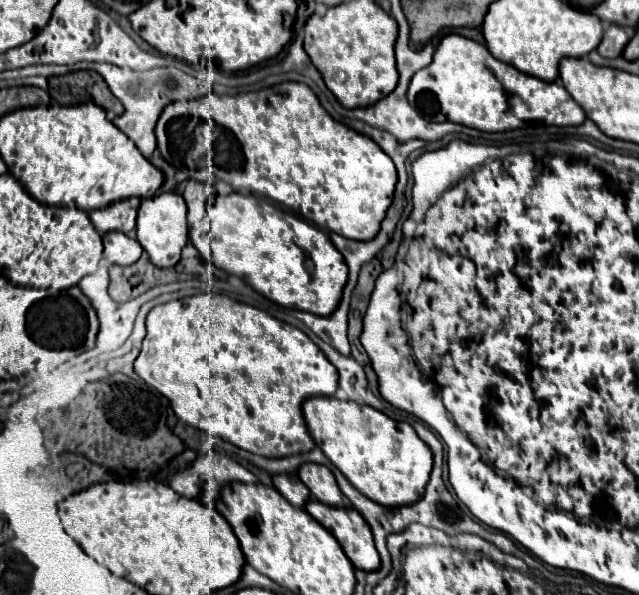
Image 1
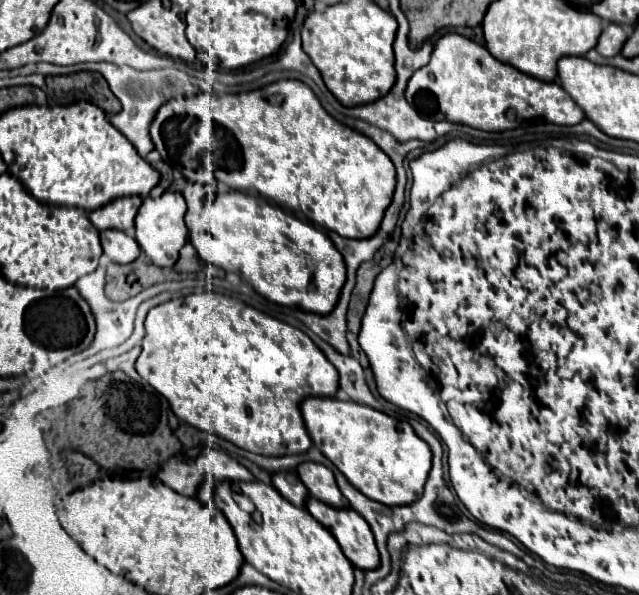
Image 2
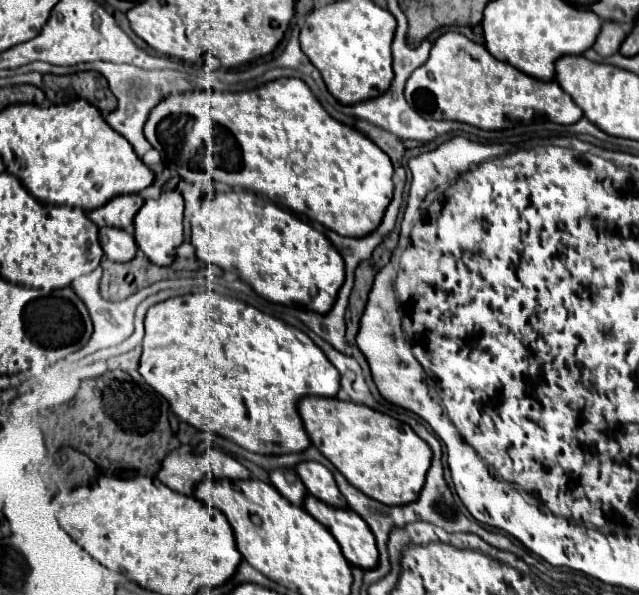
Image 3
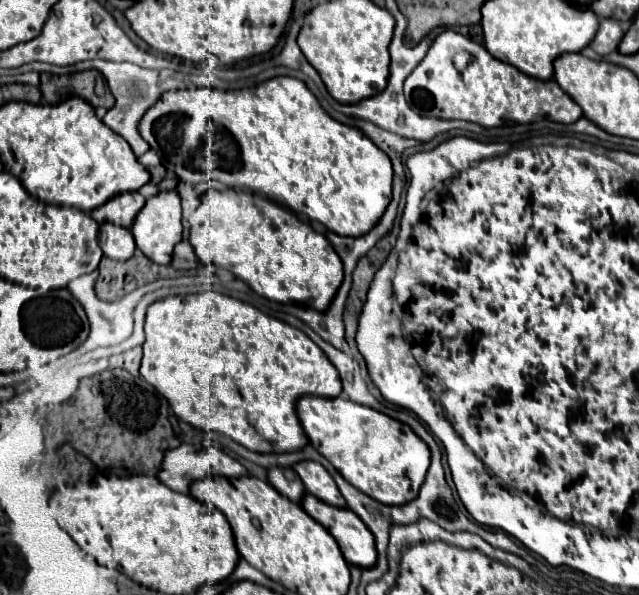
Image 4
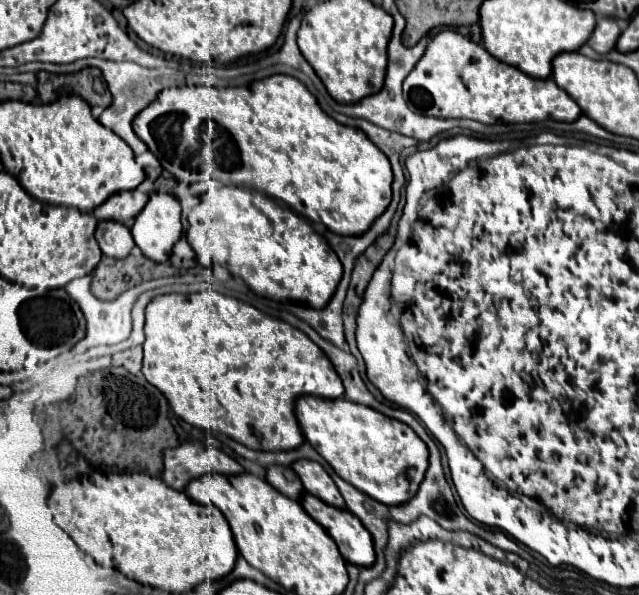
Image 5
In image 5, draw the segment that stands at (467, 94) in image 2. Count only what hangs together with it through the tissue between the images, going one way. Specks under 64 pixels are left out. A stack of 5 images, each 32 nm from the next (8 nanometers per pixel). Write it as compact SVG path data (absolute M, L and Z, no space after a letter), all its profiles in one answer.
M442 30L428 44L424 58L414 66L410 76L404 80L404 98L412 112L434 118L468 118L482 124L518 124L518 122L540 122L540 120L558 120L574 122L582 114L580 106L556 86L554 80L536 80L526 76L514 66L508 66L494 56L490 56L480 44L464 38L454 30Z

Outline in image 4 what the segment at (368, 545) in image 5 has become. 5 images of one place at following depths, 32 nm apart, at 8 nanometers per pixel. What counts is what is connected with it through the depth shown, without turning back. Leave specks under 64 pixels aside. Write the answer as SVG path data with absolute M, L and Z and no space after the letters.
M312 494L304 496L302 508L336 538L346 562L360 568L372 568L376 564L378 552L374 546L374 536L352 510L334 508Z

